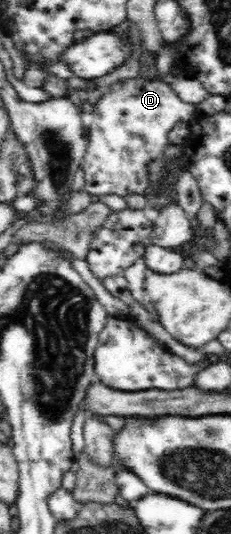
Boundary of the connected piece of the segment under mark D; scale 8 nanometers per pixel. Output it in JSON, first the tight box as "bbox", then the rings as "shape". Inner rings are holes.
{"bbox":[81,76,198,195],"shape":[[[139,76],[127,80],[123,90],[109,90],[95,106],[95,120],[89,120],[88,145],[81,164],[85,188],[90,195],[144,194],[149,188],[148,163],[164,154],[168,146],[167,134],[177,122],[198,116],[195,104],[183,102],[166,80],[143,79]]]}

